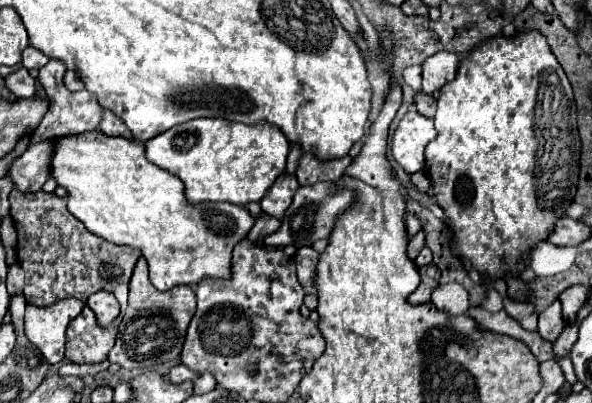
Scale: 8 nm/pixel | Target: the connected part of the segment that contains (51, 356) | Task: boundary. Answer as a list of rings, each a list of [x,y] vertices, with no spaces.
[[[76,298],[58,300],[46,308],[40,306],[26,306],[26,338],[38,346],[44,358],[50,364],[58,364],[64,360],[64,342],[66,342],[66,328],[70,320],[74,320],[80,310],[82,302]]]

